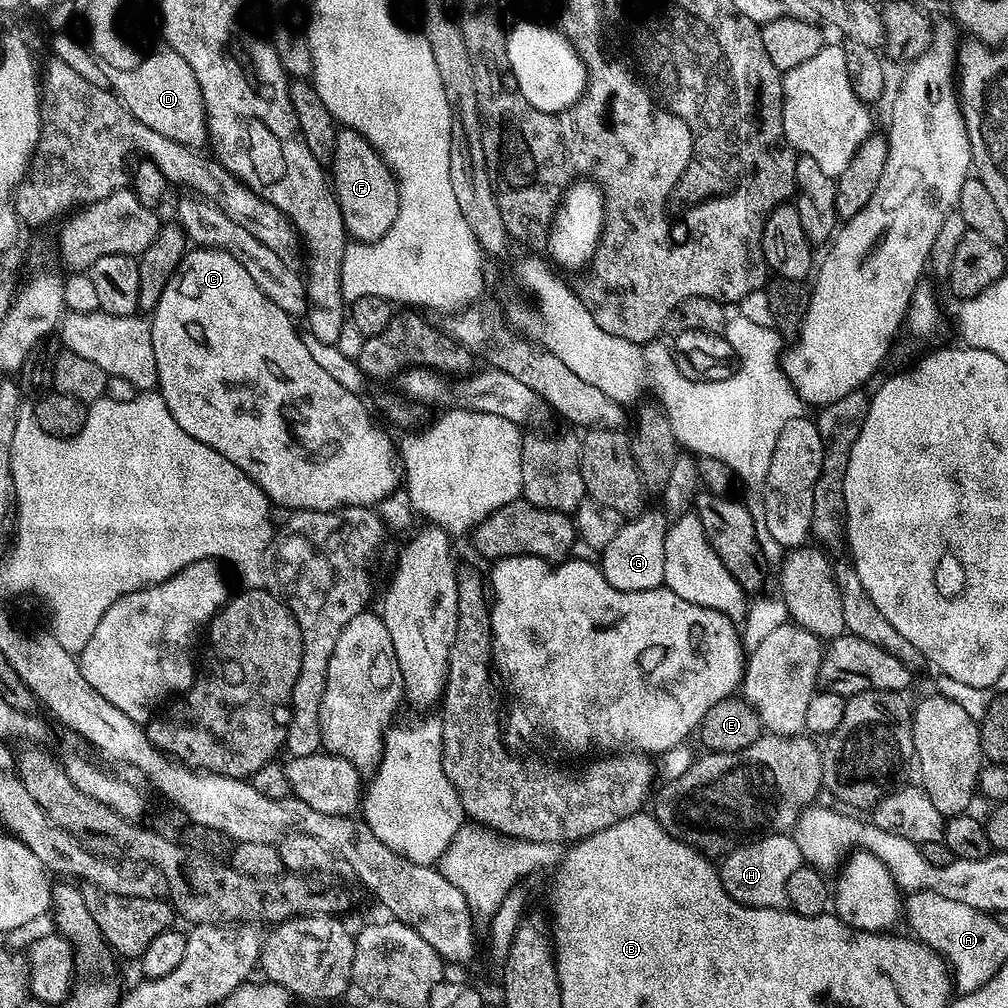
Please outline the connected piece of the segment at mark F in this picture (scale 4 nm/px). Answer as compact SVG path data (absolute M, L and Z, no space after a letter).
M346 127L339 129L330 163L330 183L333 192L336 193L338 206L342 210L345 233L353 241L361 244L374 244L377 240L381 240L386 234L386 230L390 230L390 226L394 226L394 218L398 218L400 206L400 186L396 182L395 174L388 167L388 163L380 157L379 152L369 140L362 138L362 134Z

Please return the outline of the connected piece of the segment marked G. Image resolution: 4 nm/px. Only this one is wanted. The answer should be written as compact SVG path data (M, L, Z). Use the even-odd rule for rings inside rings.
M658 508L645 509L639 516L625 521L617 537L601 549L598 567L606 582L623 592L661 587L665 578L665 536L669 523L665 512Z

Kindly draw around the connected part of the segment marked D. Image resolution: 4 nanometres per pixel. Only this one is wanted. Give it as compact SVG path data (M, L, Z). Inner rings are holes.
M163 51L145 55L144 63L134 70L107 69L107 83L142 126L150 126L162 138L170 138L187 148L203 149L208 144L208 115L198 78L194 78L194 70L190 70L182 54Z

